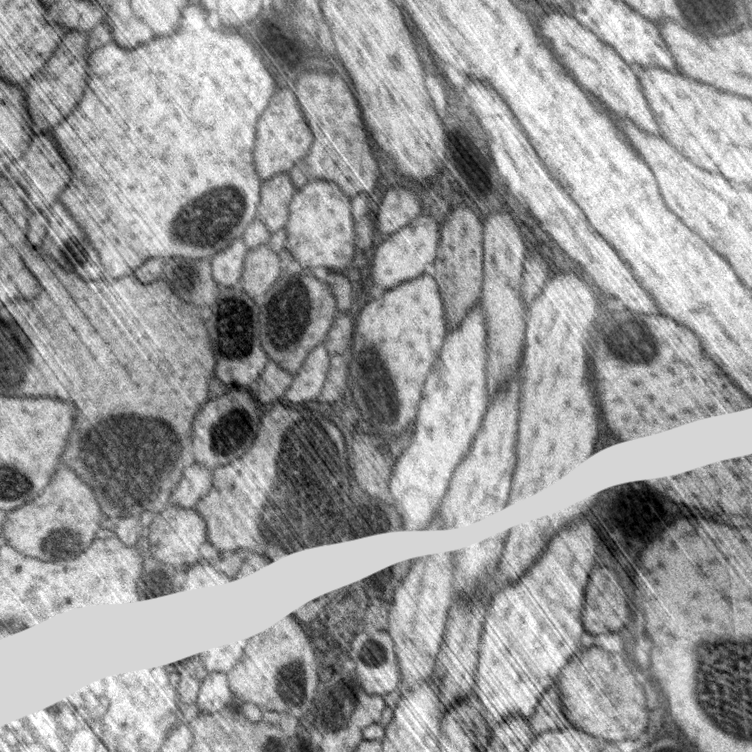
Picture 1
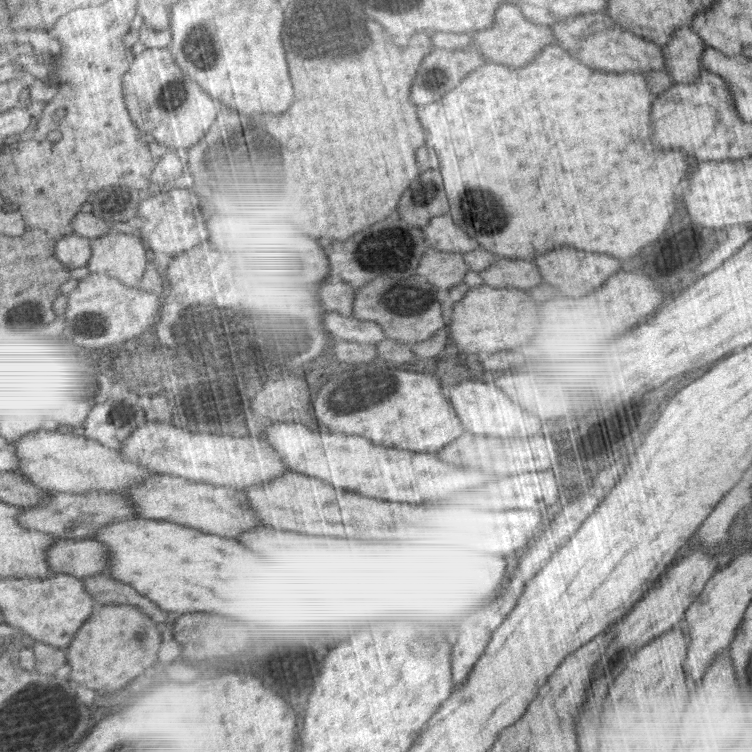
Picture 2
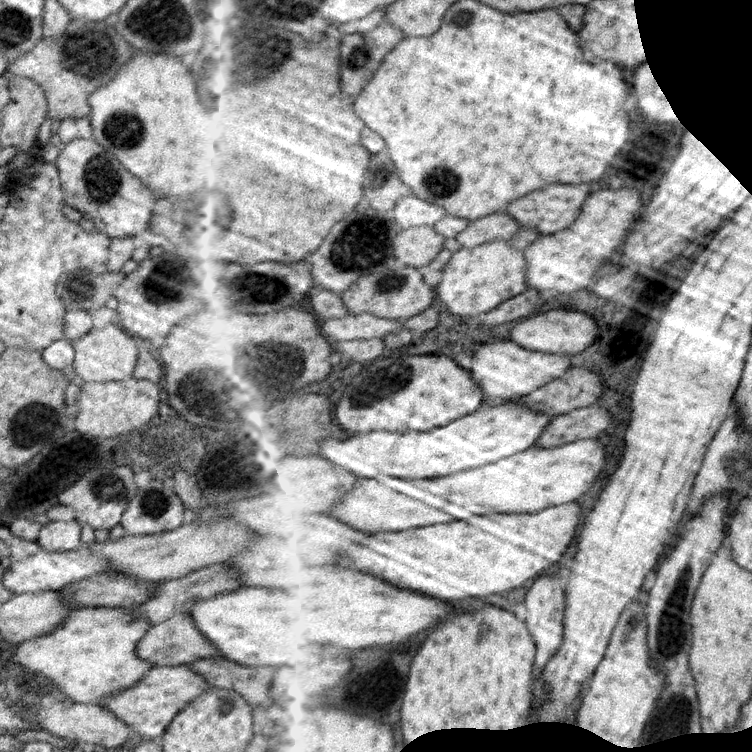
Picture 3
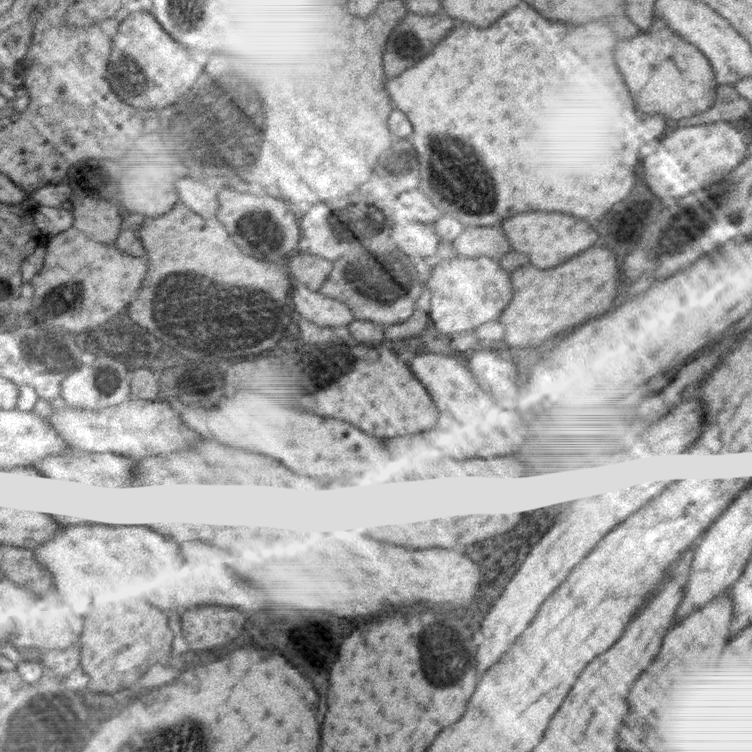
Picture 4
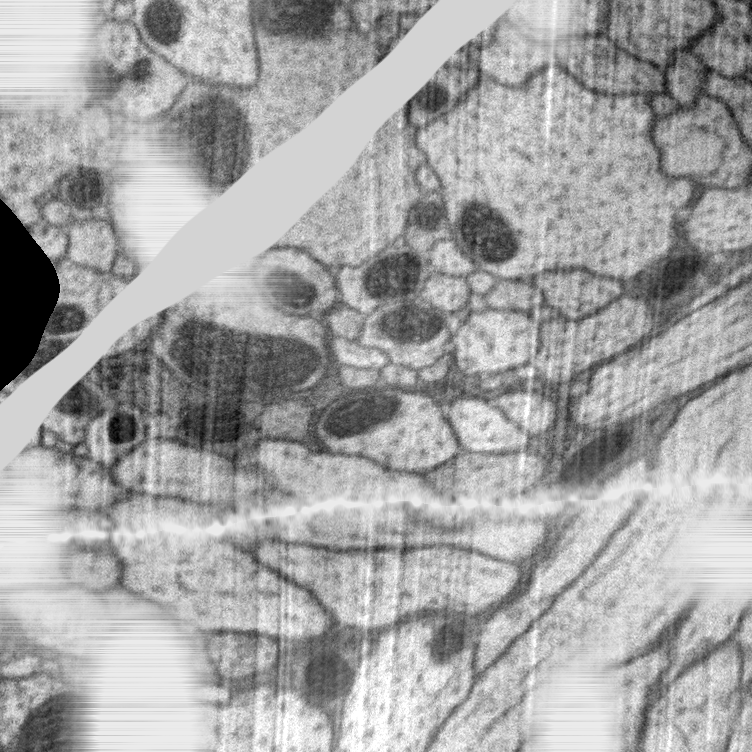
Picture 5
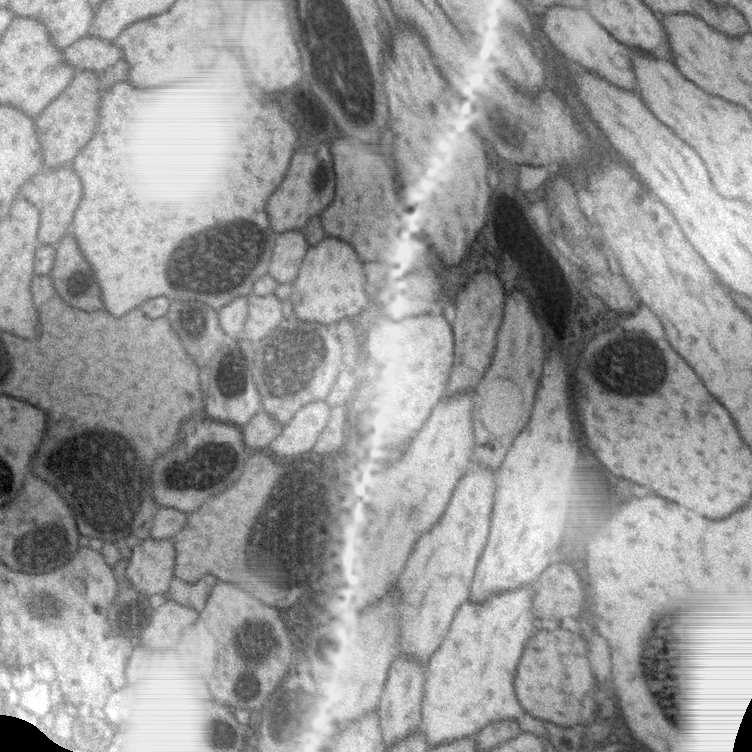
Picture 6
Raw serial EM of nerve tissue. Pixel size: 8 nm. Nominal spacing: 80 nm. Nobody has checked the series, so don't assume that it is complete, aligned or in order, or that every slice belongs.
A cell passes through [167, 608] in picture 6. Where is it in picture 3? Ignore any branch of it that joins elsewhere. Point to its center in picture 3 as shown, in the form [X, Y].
[109, 354]

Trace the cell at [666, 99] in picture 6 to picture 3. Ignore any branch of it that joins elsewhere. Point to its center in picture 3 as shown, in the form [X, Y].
[729, 609]

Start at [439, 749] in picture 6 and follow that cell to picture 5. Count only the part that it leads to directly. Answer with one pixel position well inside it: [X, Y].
[100, 572]

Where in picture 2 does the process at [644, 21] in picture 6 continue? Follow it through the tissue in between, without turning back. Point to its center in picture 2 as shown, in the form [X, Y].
[711, 621]

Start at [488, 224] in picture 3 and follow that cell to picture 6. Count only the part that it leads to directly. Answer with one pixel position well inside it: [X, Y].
[288, 251]

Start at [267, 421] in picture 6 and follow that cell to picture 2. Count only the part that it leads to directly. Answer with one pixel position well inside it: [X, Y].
[338, 296]

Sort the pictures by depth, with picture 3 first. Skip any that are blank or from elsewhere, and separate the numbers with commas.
3, 2, 5, 1, 4, 6

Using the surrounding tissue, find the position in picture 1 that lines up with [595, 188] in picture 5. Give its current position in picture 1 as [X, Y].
[181, 101]

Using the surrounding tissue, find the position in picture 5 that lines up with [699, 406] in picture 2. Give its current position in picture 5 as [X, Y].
[697, 420]

